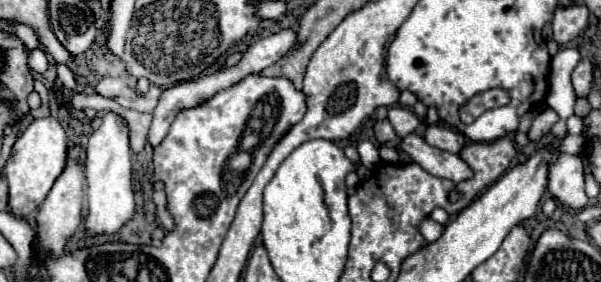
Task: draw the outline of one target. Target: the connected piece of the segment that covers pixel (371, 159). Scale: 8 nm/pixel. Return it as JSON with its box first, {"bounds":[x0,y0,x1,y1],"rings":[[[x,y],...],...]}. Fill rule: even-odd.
{"bounds":[358,141,380,167],"rings":[[[362,141],[362,143],[358,143],[358,153],[360,153],[360,157],[362,157],[362,163],[366,165],[366,167],[374,167],[374,165],[378,165],[380,163],[380,157],[378,157],[378,149],[370,143],[370,141]]]}

